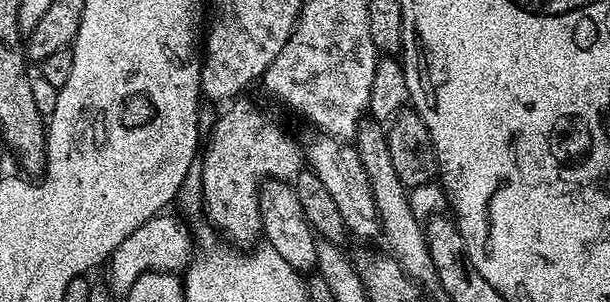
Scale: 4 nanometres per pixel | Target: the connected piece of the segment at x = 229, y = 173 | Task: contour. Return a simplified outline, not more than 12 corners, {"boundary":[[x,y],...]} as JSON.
{"boundary":[[232,102],[201,151],[202,202],[235,245],[263,226],[259,188],[305,151]]}

